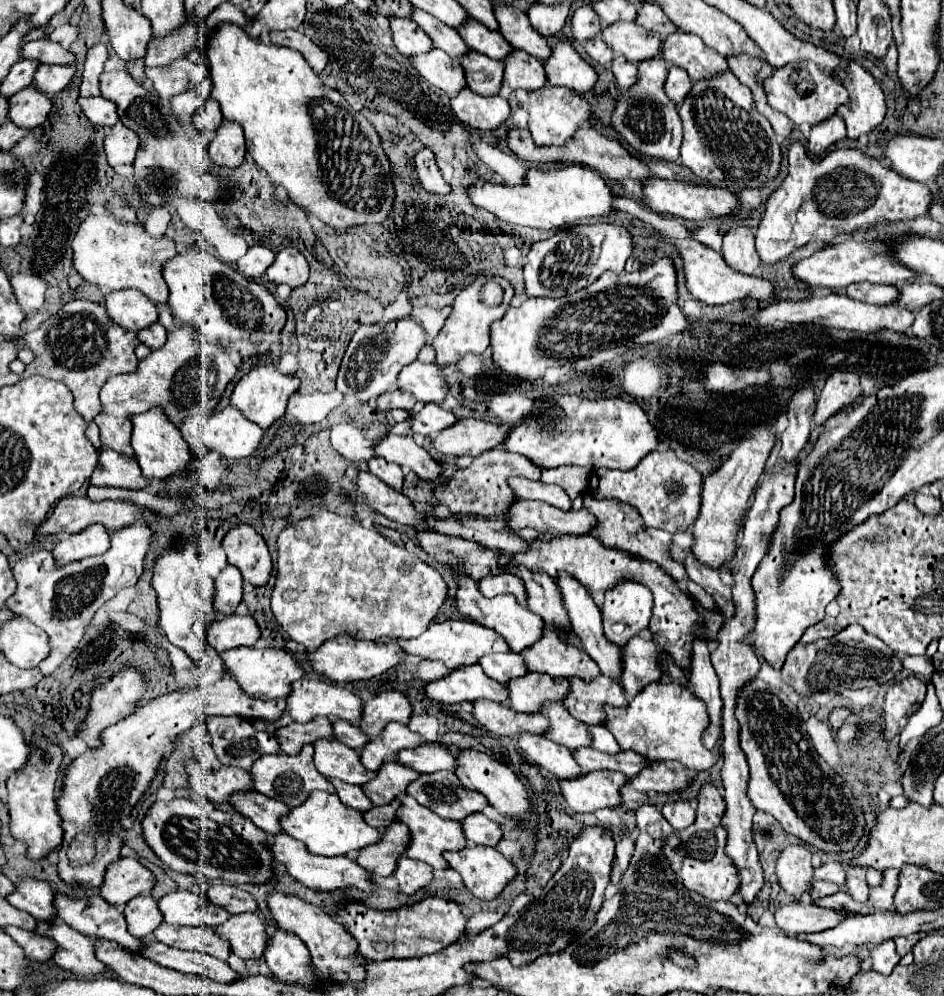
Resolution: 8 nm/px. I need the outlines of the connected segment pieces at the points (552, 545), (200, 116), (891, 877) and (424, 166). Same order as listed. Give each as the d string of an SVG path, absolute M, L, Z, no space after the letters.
M564 536L564 538L536 538L528 542L528 550L524 554L512 554L516 562L524 562L528 570L536 570L538 574L548 574L550 578L558 578L562 572L572 574L590 594L604 592L618 584L620 580L636 580L644 586L648 586L654 594L654 610L650 618L650 632L654 634L654 640L660 648L664 648L670 658L680 666L688 668L690 664L690 652L692 652L692 638L702 636L706 638L704 630L700 630L700 614L694 610L694 602L688 598L686 592L678 588L678 584L654 562L638 560L632 554L624 554L614 548L604 548L596 538L592 536Z
M208 98L208 100L204 102L204 106L202 106L200 110L196 110L196 114L192 116L194 128L196 128L208 142L212 142L212 138L214 138L216 130L220 128L222 120L224 120L224 118L222 118L222 110L220 110L218 102L212 100L212 98Z
M886 870L882 882L870 890L870 898L866 902L868 910L894 910L894 892L898 888L898 870Z
M422 148L414 156L414 166L416 166L418 180L420 180L420 184L422 184L422 188L426 192L432 192L432 194L448 194L450 192L450 184L444 182L442 174L440 174L440 170L436 166L432 150Z

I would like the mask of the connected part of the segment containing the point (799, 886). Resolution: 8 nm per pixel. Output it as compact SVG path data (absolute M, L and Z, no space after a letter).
M802 844L786 846L776 860L776 876L780 886L796 898L812 886L812 872L810 850Z

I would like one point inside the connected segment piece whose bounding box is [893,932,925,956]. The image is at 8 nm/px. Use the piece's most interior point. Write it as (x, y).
(903, 944)

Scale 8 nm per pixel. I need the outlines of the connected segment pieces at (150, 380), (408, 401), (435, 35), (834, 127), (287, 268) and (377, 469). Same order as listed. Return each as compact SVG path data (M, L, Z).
M176 322L174 330L168 334L164 348L152 350L146 358L142 358L136 372L126 376L112 376L104 384L104 388L100 390L100 402L104 410L94 418L100 428L100 440L104 446L134 456L134 452L130 452L132 424L128 416L146 412L152 406L164 408L164 412L174 424L180 424L188 416L212 412L216 408L226 384L236 374L236 366L220 344L212 344L198 338L200 334L192 330L192 326Z
M392 390L388 394L382 394L378 398L378 406L388 410L388 408L402 408L402 410L412 410L416 404L416 398L412 398L412 394L408 394L406 390Z
M412 6L412 20L432 38L434 46L442 48L448 56L458 58L460 54L468 52L468 46L458 36L458 32L452 30L450 26L444 26L444 22L440 22L438 18L432 18L432 14L428 14L426 10Z
M832 114L828 122L820 122L820 126L812 126L808 136L808 152L812 156L822 156L832 144L846 138L844 120L838 114Z
M286 246L276 254L276 260L266 270L266 276L274 284L288 284L290 288L296 288L306 284L308 268L310 266L304 254L292 246Z
M370 458L368 460L368 470L376 474L382 482L392 486L394 490L402 490L402 468L396 464L386 462L384 458Z

